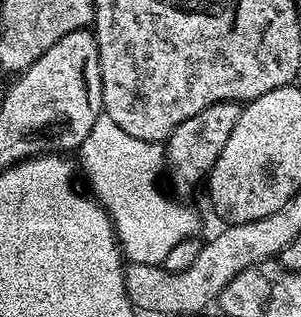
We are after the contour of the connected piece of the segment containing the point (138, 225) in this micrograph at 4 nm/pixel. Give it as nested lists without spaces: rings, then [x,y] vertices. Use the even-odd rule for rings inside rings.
[[[102,113],[79,145],[77,157],[78,169],[80,166],[87,177],[86,189],[111,217],[119,248],[128,263],[162,266],[165,256],[181,240],[198,235],[198,212],[159,187],[159,174],[161,178],[165,170],[165,150],[160,143],[129,136],[129,132],[117,128],[115,121]]]

